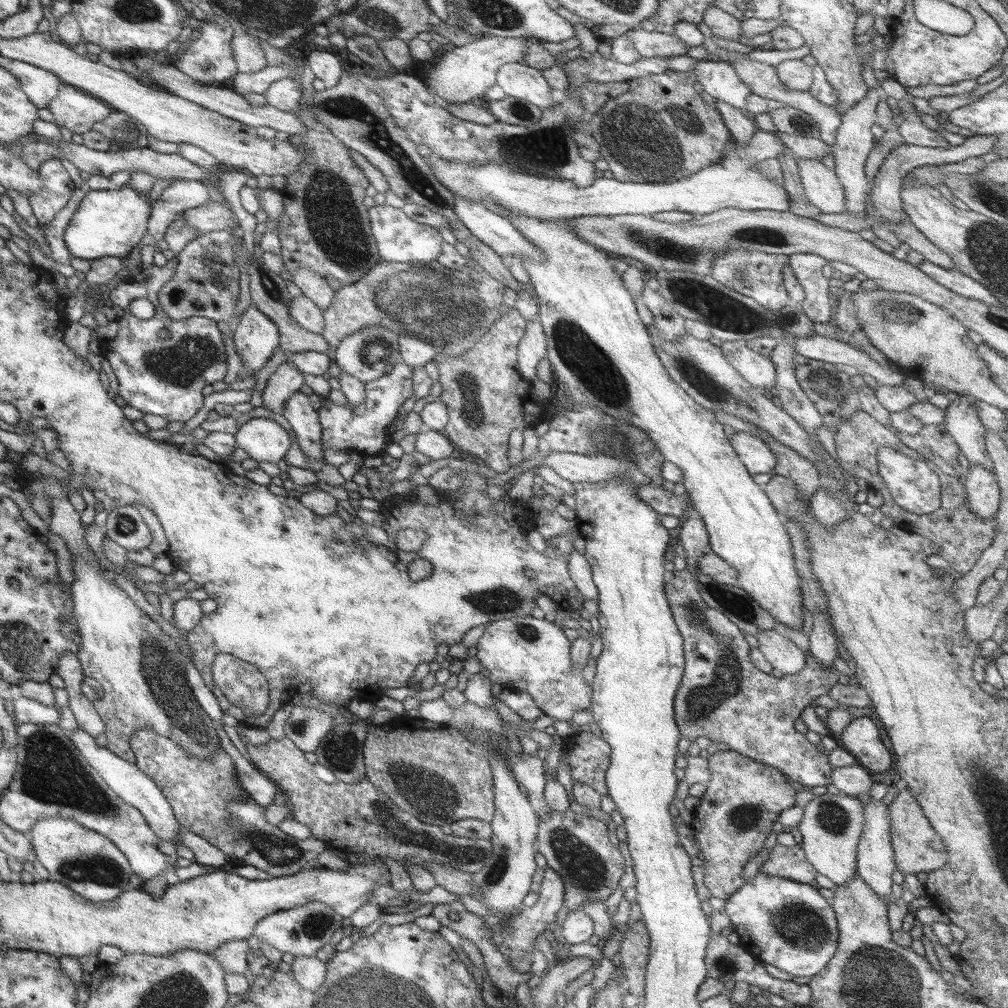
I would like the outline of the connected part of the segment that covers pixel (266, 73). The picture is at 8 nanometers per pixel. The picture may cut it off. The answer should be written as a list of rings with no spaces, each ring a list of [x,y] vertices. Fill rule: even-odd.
[[[265,66],[263,70],[259,72],[251,72],[251,74],[243,74],[243,72],[237,72],[233,78],[231,78],[231,92],[245,98],[245,94],[257,94],[257,96],[263,96],[263,92],[269,88],[269,84],[277,82],[277,80],[283,80],[287,78],[291,72],[291,68],[269,68]]]

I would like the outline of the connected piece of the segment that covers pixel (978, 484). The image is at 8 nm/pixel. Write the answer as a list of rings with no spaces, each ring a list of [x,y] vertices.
[[[969,464],[969,468],[963,474],[965,474],[963,488],[967,494],[969,510],[979,518],[993,518],[1001,500],[995,476],[981,464]]]

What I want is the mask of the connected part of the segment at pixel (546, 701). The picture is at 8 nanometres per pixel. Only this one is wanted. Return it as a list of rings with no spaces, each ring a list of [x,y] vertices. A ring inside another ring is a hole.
[[[531,616],[521,618],[509,618],[509,620],[497,620],[485,626],[483,634],[477,640],[477,660],[487,670],[489,680],[493,684],[503,684],[513,688],[515,692],[525,692],[533,704],[553,722],[569,722],[575,712],[585,712],[589,708],[591,688],[583,684],[581,672],[573,672],[571,660],[569,660],[569,642],[563,636],[563,630],[559,630],[555,624],[545,620],[535,620]]]

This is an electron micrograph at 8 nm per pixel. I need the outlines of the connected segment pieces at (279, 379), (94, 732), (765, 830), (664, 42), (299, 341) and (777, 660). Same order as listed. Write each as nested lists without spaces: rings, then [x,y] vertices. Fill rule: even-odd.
[[[291,364],[277,366],[277,370],[269,376],[269,380],[263,388],[261,408],[269,410],[271,416],[279,414],[285,406],[285,400],[289,396],[293,396],[301,386],[303,386],[303,378]]]
[[[65,652],[59,656],[57,664],[55,664],[55,674],[63,680],[63,690],[67,694],[67,706],[73,714],[73,718],[79,724],[79,730],[87,732],[91,738],[105,734],[105,724],[103,720],[97,716],[97,712],[93,710],[93,704],[81,696],[81,682],[85,678],[79,658],[73,652]]]
[[[717,750],[707,758],[707,768],[709,782],[693,810],[691,828],[703,862],[703,884],[713,898],[727,902],[745,884],[743,866],[765,848],[771,824],[777,820],[779,812],[795,806],[797,790],[785,782],[779,770],[735,752]]]
[[[643,28],[629,30],[625,34],[637,54],[647,60],[647,58],[669,58],[669,56],[685,56],[689,46],[681,42],[677,36],[671,34],[661,34],[661,32],[647,32]]]
[[[239,228],[229,230],[229,234],[231,234],[231,238],[235,240],[235,244],[233,244],[233,250],[235,250],[235,264],[239,266],[241,274],[247,274],[247,276],[249,276],[249,294],[251,294],[251,302],[253,302],[251,306],[257,308],[257,310],[261,310],[261,312],[277,326],[277,330],[279,330],[279,346],[277,346],[277,348],[279,348],[287,358],[289,358],[291,354],[295,354],[295,352],[305,352],[305,350],[321,352],[321,354],[331,354],[331,348],[329,348],[329,344],[325,342],[325,338],[323,338],[321,334],[307,332],[307,330],[303,330],[297,322],[293,322],[293,320],[289,318],[287,306],[289,306],[289,302],[291,302],[291,296],[289,296],[287,290],[285,290],[285,280],[281,280],[279,274],[275,274],[271,268],[267,268],[261,258],[255,258],[255,254],[249,254],[249,252],[247,252],[247,248],[245,248],[243,242],[241,242],[243,238],[241,238]]]
[[[761,630],[755,636],[759,654],[771,664],[771,668],[785,674],[797,674],[805,666],[805,654],[795,644],[791,644],[777,630]]]

